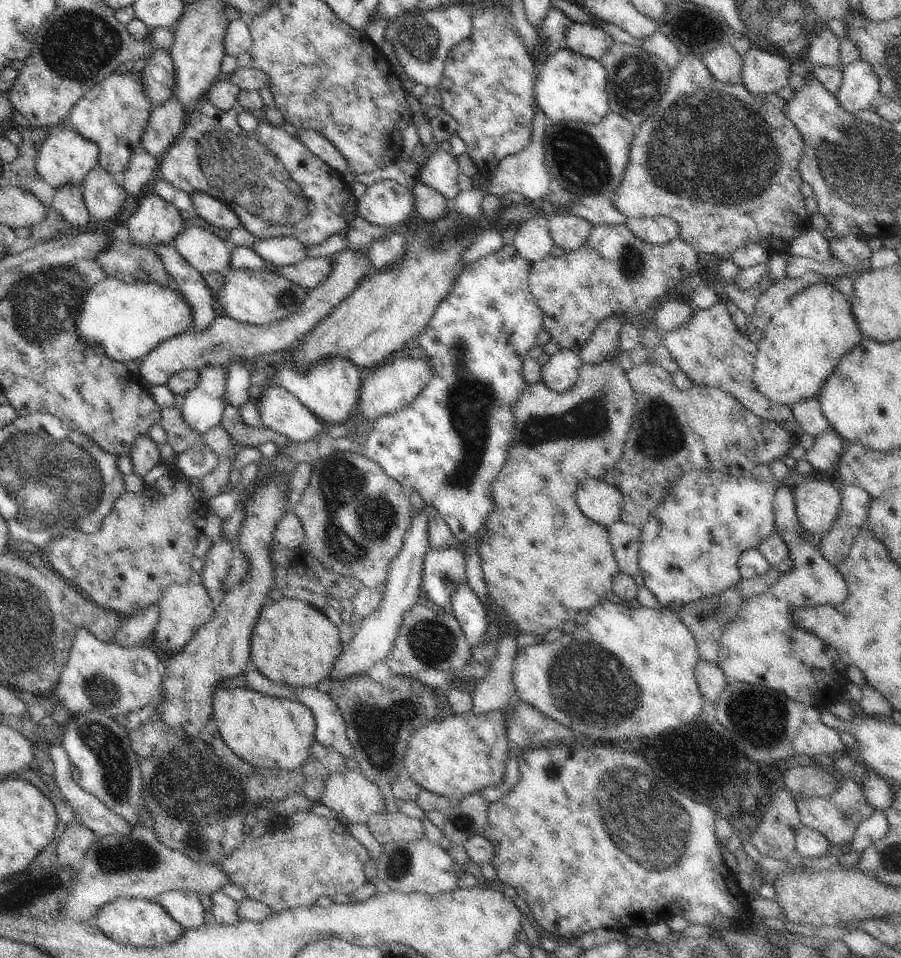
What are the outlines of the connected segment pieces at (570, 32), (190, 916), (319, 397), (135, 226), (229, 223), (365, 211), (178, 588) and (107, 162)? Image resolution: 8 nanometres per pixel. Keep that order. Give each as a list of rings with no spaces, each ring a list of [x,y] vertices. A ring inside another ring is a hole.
[[[572,23],[566,31],[565,48],[600,61],[615,40],[602,28],[587,23]]]
[[[177,890],[166,892],[166,894],[154,898],[154,902],[163,906],[184,930],[206,926],[204,918],[206,910],[204,910],[196,891]]]
[[[342,356],[336,358],[326,358],[320,364],[316,364],[312,370],[300,374],[296,368],[284,368],[277,374],[275,382],[295,394],[304,408],[312,412],[316,420],[320,420],[324,426],[334,424],[345,424],[350,426],[351,417],[357,411],[360,391],[363,379],[360,375],[361,369],[356,368],[350,360],[344,360]]]
[[[153,194],[143,197],[137,211],[127,221],[130,242],[134,246],[150,249],[158,244],[167,244],[180,234],[184,217],[174,204],[166,202],[161,196]]]
[[[196,192],[190,194],[190,200],[192,200],[193,214],[202,217],[206,222],[218,228],[232,230],[232,228],[238,228],[242,225],[229,205],[210,196],[208,193]]]
[[[390,179],[371,183],[356,203],[358,216],[368,223],[374,224],[374,226],[386,226],[395,229],[403,227],[403,223],[408,220],[410,212],[413,210],[415,210],[413,192]]]
[[[172,583],[162,594],[157,604],[160,609],[160,618],[155,628],[155,637],[162,644],[164,650],[181,653],[192,640],[199,628],[208,624],[215,616],[216,606],[208,594],[207,588],[202,584]]]
[[[115,71],[76,103],[68,120],[72,124],[72,130],[98,144],[99,165],[106,172],[116,174],[128,168],[131,156],[140,149],[152,109],[152,100],[148,100],[144,92],[141,72]]]

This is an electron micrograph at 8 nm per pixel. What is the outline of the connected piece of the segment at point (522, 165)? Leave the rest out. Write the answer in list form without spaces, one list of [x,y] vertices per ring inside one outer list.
[[[536,104],[532,142],[524,150],[503,158],[497,166],[497,171],[490,178],[482,180],[482,188],[484,188],[482,190],[486,192],[486,196],[495,195],[499,199],[500,196],[508,192],[519,192],[528,200],[532,200],[534,204],[540,204],[543,196],[546,196],[554,188],[551,177],[547,173],[542,148],[542,134],[546,132],[547,126],[553,125],[554,123],[547,118],[546,114]]]

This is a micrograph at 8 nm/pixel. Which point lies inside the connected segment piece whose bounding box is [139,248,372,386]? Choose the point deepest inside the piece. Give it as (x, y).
(227, 339)

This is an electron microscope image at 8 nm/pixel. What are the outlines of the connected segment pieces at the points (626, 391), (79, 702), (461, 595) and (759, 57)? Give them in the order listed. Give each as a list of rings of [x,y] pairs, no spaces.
[[[618,356],[613,359],[608,359],[602,362],[602,364],[598,364],[598,366],[594,366],[594,364],[583,364],[574,388],[568,390],[568,392],[555,393],[549,388],[546,388],[542,382],[526,384],[520,400],[518,400],[518,402],[514,404],[514,408],[512,408],[512,414],[514,414],[513,444],[510,444],[510,448],[508,448],[506,464],[500,468],[496,480],[490,484],[494,508],[492,508],[492,512],[488,514],[485,523],[488,531],[476,549],[481,559],[481,566],[489,598],[492,598],[492,602],[498,604],[498,606],[504,610],[506,618],[510,618],[510,620],[520,628],[522,634],[546,636],[550,630],[554,630],[554,628],[560,629],[565,622],[575,620],[578,612],[582,610],[592,610],[594,606],[604,600],[608,592],[612,591],[612,578],[621,571],[614,556],[612,546],[610,546],[609,527],[596,524],[596,522],[592,522],[587,516],[584,516],[584,514],[580,512],[576,502],[576,492],[578,492],[578,488],[582,486],[582,483],[586,482],[589,476],[602,479],[606,472],[616,464],[616,461],[620,460],[628,440],[627,437],[630,427],[632,426],[632,414],[634,412],[636,398],[634,398],[630,380],[628,380],[628,376],[626,376],[627,368],[620,366],[617,361]]]
[[[78,628],[66,666],[50,696],[37,695],[34,700],[48,710],[66,706],[71,715],[94,711],[108,714],[113,719],[120,714],[140,710],[148,702],[163,694],[165,669],[158,654],[143,645],[122,648],[113,642],[100,642],[90,630]]]
[[[466,582],[452,592],[450,600],[450,610],[458,620],[471,648],[479,646],[488,632],[488,620],[480,599]]]
[[[760,48],[748,50],[743,56],[742,83],[752,94],[772,94],[788,86],[792,62]]]

